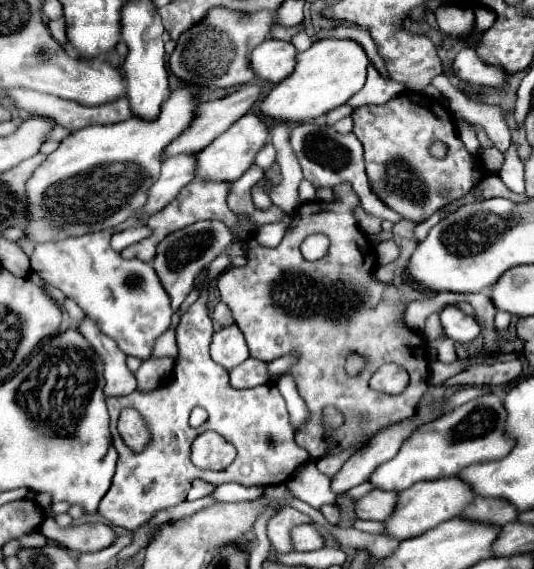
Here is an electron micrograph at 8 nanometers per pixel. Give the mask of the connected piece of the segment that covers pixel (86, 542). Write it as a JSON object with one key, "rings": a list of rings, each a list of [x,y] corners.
{"rings":[[[47,517],[39,529],[47,539],[61,543],[63,547],[79,553],[101,551],[115,541],[115,527],[107,523],[83,523],[75,527],[57,527],[53,517]]]}

